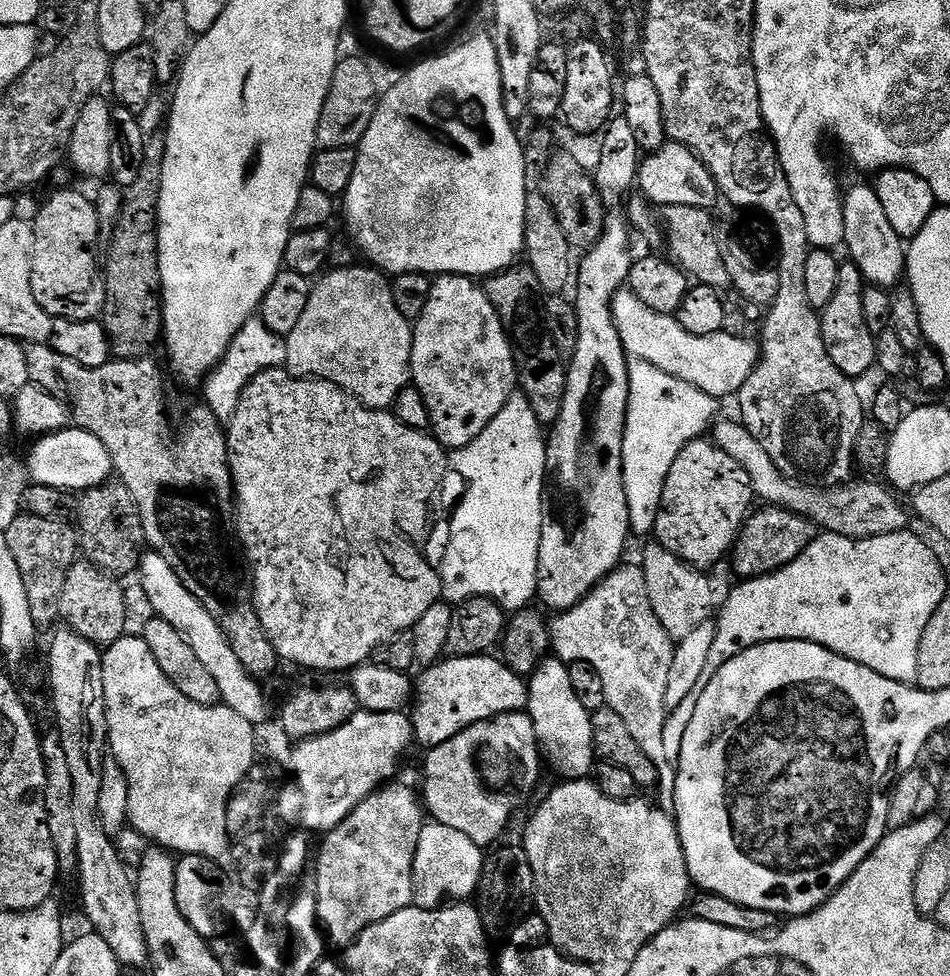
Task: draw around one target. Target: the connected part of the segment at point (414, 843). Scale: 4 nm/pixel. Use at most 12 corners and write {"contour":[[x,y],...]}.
{"contour":[[389,782],[323,837],[316,918],[350,947],[413,907],[421,797]]}

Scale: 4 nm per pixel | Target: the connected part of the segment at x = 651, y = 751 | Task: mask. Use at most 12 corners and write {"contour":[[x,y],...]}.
{"contour":[[621,563],[548,625],[555,659],[598,670],[606,705],[656,767],[673,641]]}

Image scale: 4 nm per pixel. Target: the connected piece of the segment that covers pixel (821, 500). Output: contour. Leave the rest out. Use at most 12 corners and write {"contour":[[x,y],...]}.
{"contour":[[743,423],[710,439],[765,505],[851,540],[909,527],[897,493],[875,479],[817,486],[774,466]]}

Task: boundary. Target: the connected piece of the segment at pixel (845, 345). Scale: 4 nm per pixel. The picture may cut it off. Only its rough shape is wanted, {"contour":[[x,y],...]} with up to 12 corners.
{"contour":[[841,263],[819,313],[830,362],[850,378],[876,368],[858,266]]}

